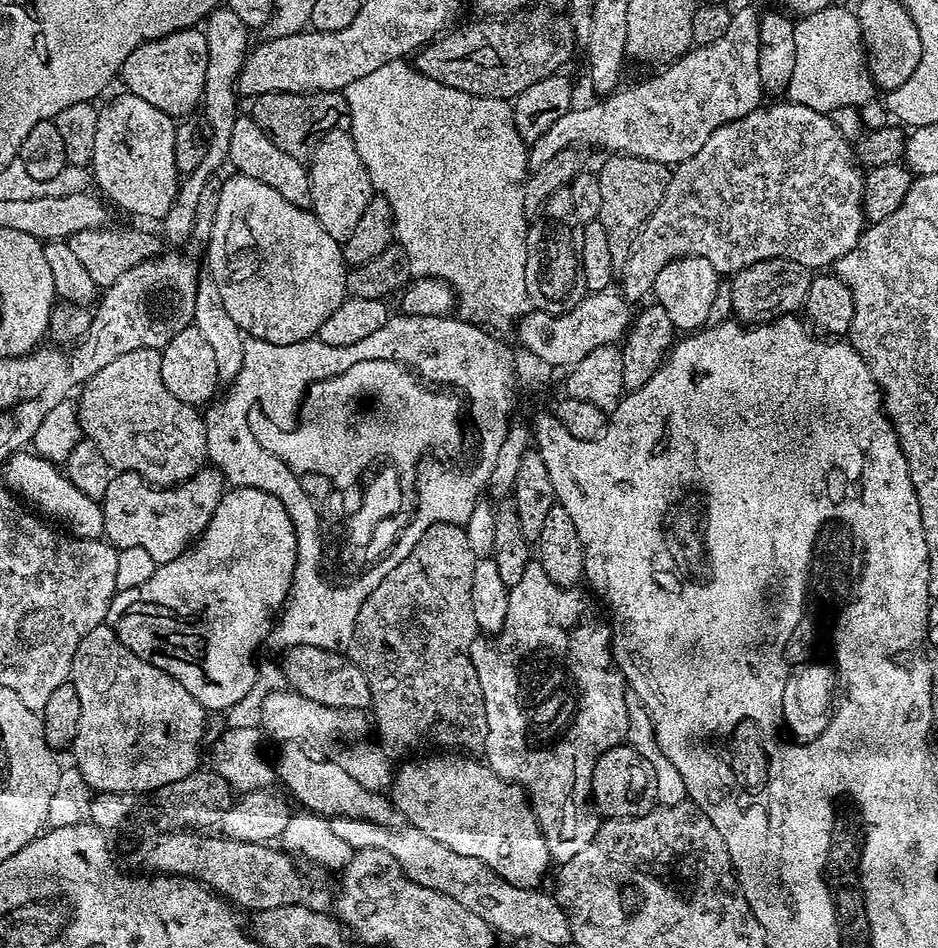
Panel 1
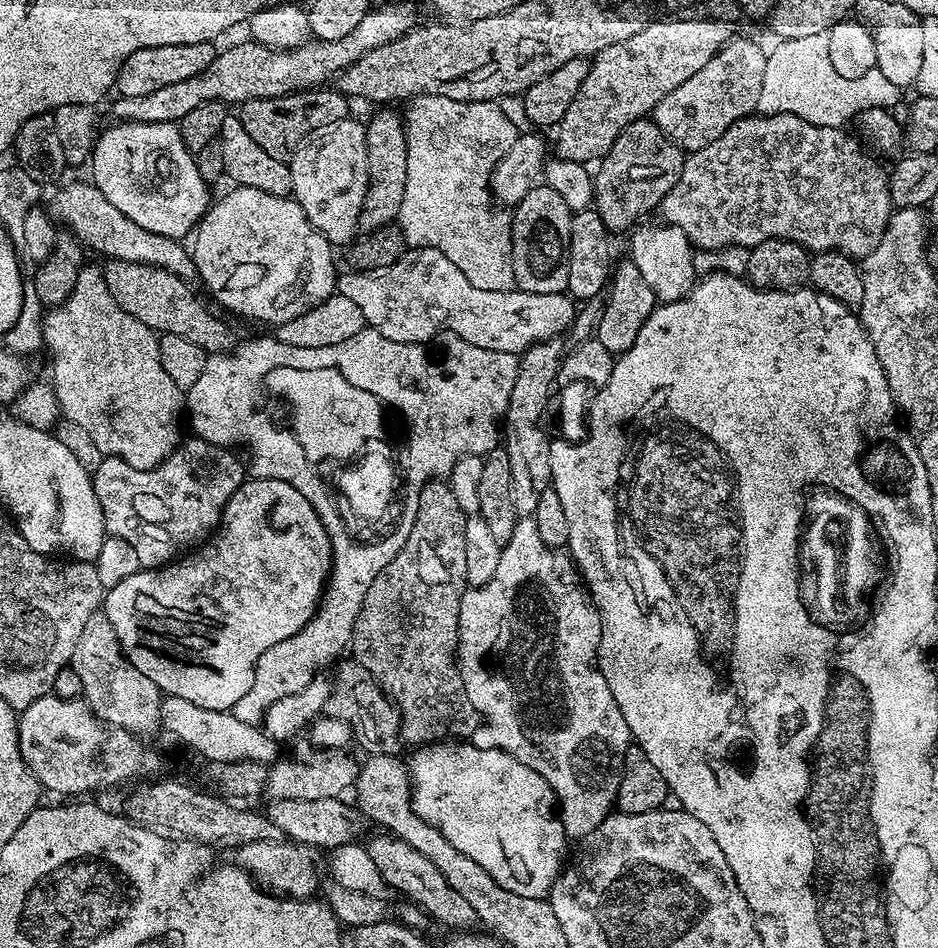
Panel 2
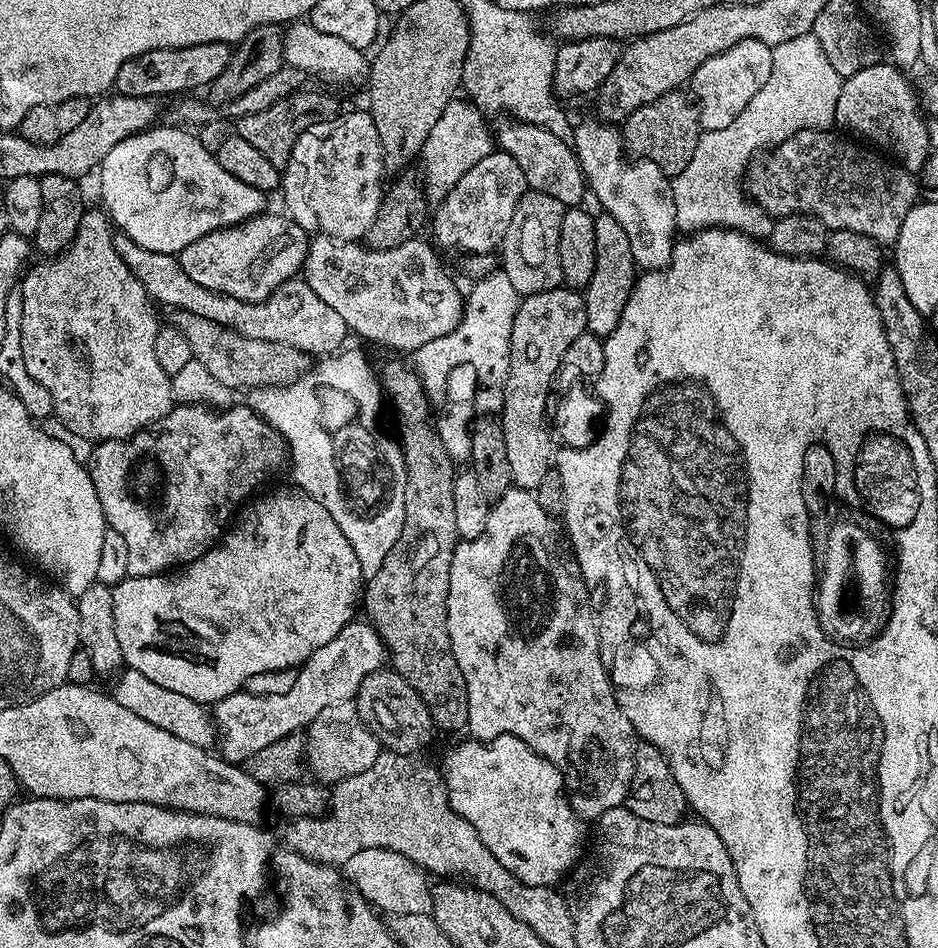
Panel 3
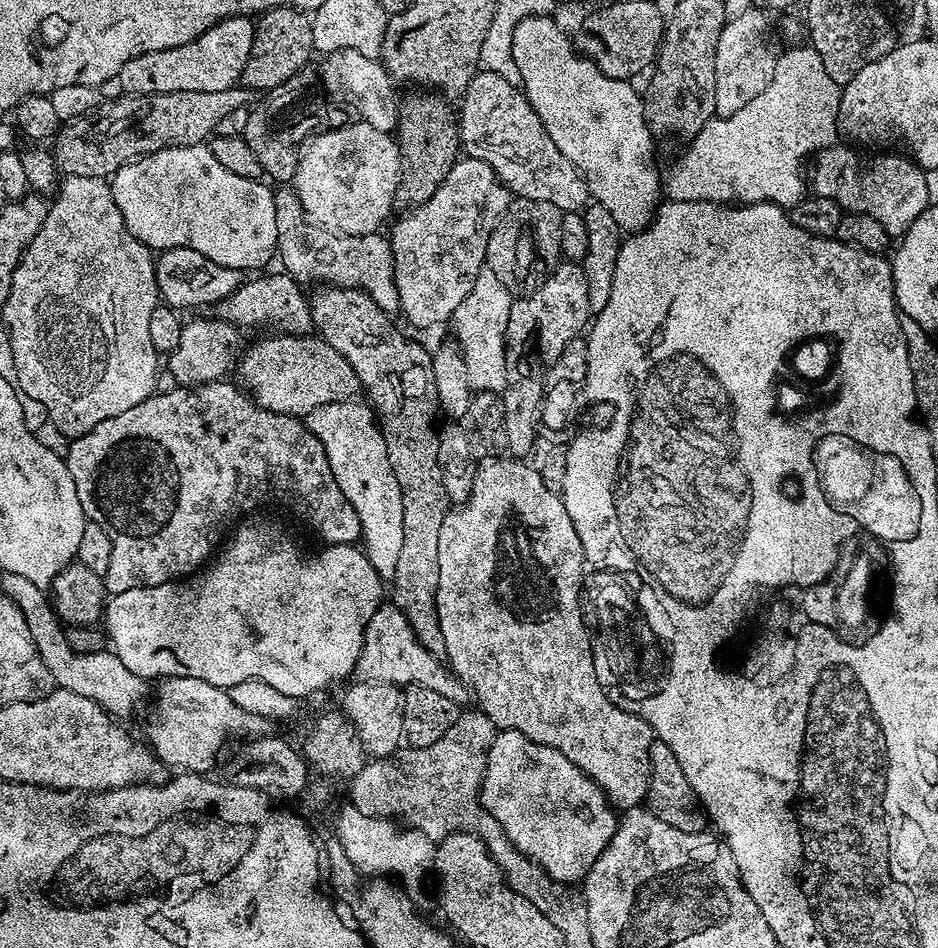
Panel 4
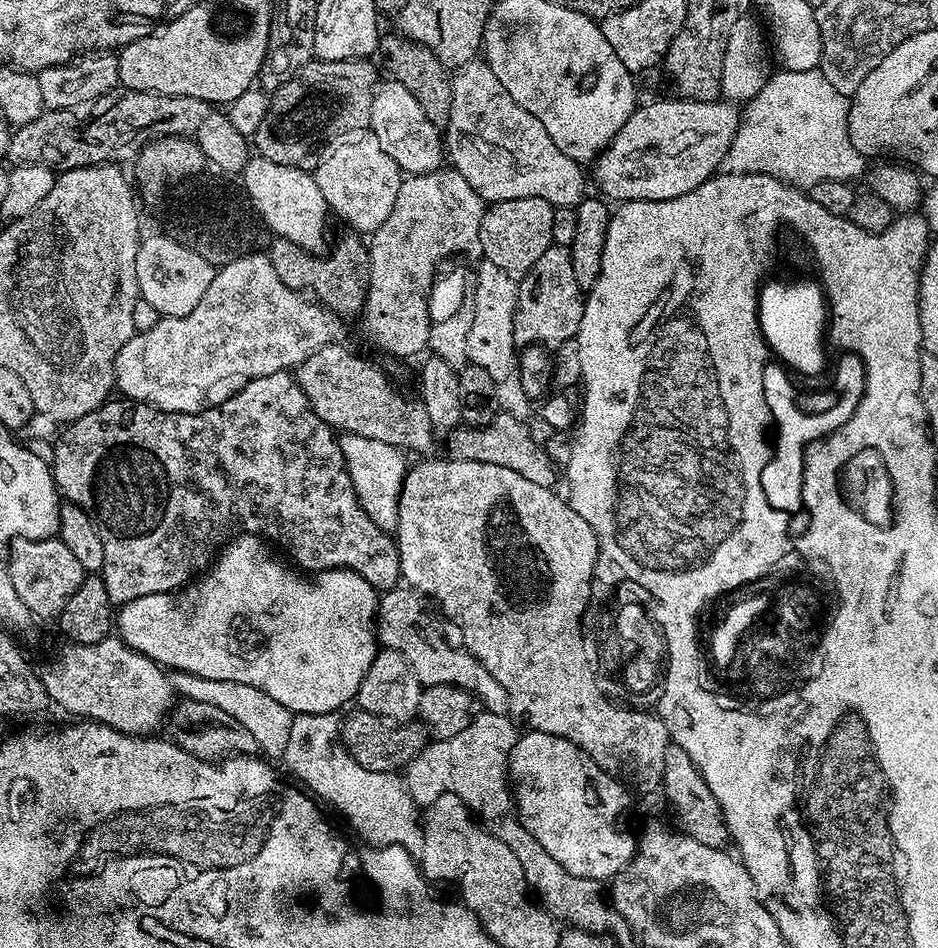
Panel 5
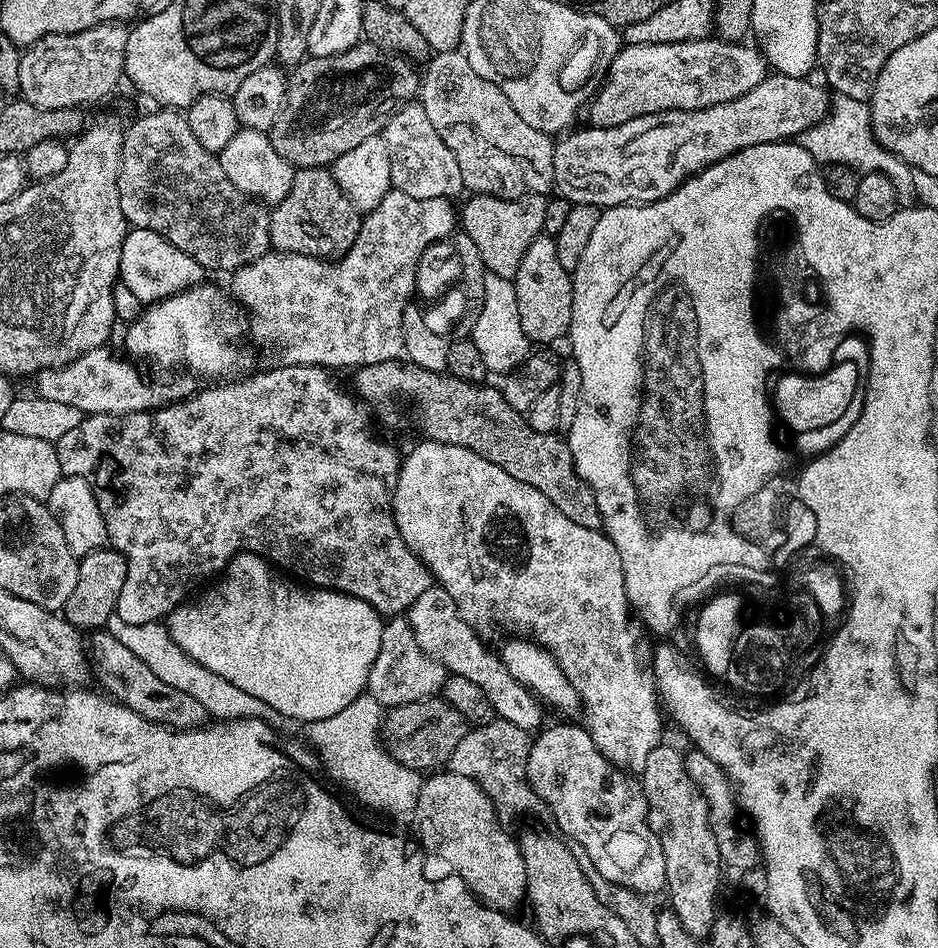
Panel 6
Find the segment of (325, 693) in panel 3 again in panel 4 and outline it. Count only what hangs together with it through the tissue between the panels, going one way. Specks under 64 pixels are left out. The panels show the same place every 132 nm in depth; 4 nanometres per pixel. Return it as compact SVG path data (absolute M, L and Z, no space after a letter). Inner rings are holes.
M391 602L381 603L380 609L366 626L364 645L356 663L355 675L360 680L386 682L397 686L420 684L426 690L438 690L442 698L450 698L450 702L461 706L471 705L474 700L472 691L458 679L456 673L439 657L426 650L422 642L418 642L402 610L398 610ZM170 676L161 679L155 685L154 700L155 696L156 709L149 714L149 724L145 726L142 736L148 747L155 751L156 757L172 770L211 773L216 755L227 740L235 736L263 736L270 728L269 721L242 710L242 706L235 704L225 689L202 682L202 678Z

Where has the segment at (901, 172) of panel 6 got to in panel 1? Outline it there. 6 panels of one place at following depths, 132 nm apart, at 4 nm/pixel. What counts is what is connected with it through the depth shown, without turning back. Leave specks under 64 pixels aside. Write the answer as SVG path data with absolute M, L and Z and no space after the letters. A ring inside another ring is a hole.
M851 11L838 13L836 20L820 19L824 18L805 19L794 34L796 65L786 96L793 104L836 114L839 108L856 108L866 103L874 93L874 85L860 39L859 20Z

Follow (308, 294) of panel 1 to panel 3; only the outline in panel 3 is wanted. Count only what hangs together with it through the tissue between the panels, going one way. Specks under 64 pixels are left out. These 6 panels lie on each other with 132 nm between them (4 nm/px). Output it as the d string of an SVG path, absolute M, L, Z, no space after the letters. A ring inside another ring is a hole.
M268 215L251 216L243 224L216 230L198 238L198 242L190 242L190 246L178 254L182 270L186 270L198 286L206 286L206 290L221 292L230 298L258 302L274 294L278 286L303 269L310 236L287 215Z

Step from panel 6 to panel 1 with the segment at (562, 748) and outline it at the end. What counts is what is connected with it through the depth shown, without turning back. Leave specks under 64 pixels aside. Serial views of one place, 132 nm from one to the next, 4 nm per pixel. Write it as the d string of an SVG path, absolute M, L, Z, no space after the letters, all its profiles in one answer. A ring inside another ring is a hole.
M464 754L436 755L440 756L409 759L404 762L409 764L395 769L390 799L401 817L411 827L422 830L422 834L442 842L442 846L486 862L506 882L519 888L537 887L548 872L550 857L524 789L494 774L479 759Z

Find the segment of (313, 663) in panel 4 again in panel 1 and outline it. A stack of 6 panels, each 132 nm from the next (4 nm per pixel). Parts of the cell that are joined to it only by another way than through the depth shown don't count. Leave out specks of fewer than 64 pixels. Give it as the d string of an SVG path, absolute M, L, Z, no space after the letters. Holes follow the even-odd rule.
M229 487L195 544L178 554L178 558L159 565L142 586L117 592L108 607L106 623L138 658L182 682L209 713L223 713L242 702L254 686L258 664L252 661L252 655L260 643L265 643L277 619L276 611L289 599L292 575L298 567L296 540L294 522L275 491Z

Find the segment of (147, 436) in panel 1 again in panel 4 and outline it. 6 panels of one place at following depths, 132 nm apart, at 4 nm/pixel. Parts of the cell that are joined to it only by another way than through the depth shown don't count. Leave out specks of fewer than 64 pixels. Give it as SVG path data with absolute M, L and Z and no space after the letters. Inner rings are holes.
M70 176L63 181L54 199L49 203L48 213L28 249L20 256L20 264L12 271L12 285L6 302L2 305L4 324L8 327L8 348L12 351L12 368L16 371L14 384L23 395L34 398L34 402L42 402L46 406L48 422L69 438L75 438L94 430L98 422L106 422L106 418L114 418L122 414L122 410L130 410L130 406L138 406L156 391L156 360L158 353L154 350L154 342L150 342L150 314L160 300L160 292L156 288L156 261L153 249L146 247L130 230L126 230L126 222L122 222L122 214L118 214L118 206L114 206L114 194L111 183L104 178L82 178Z

